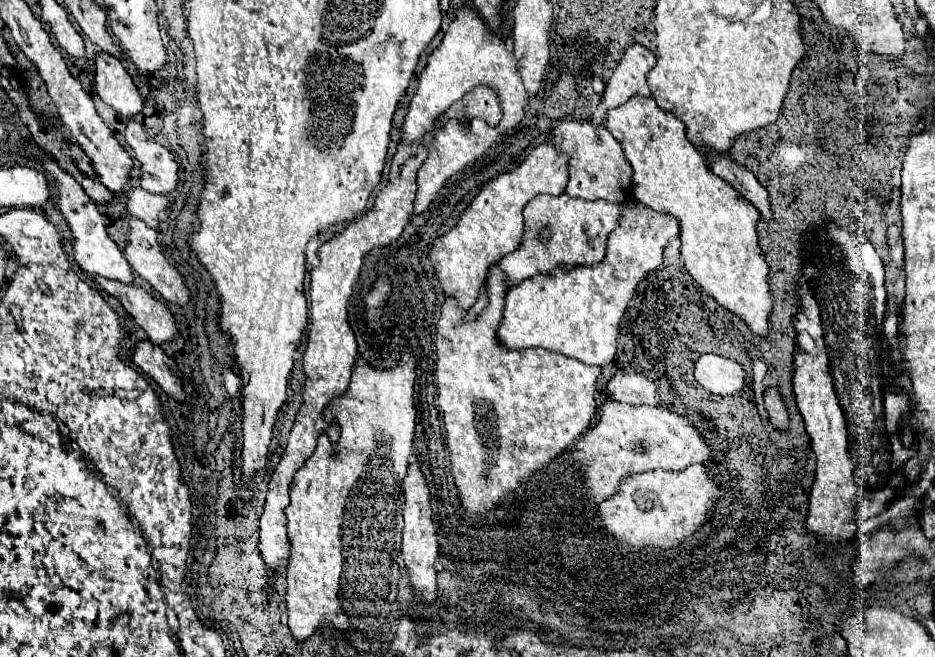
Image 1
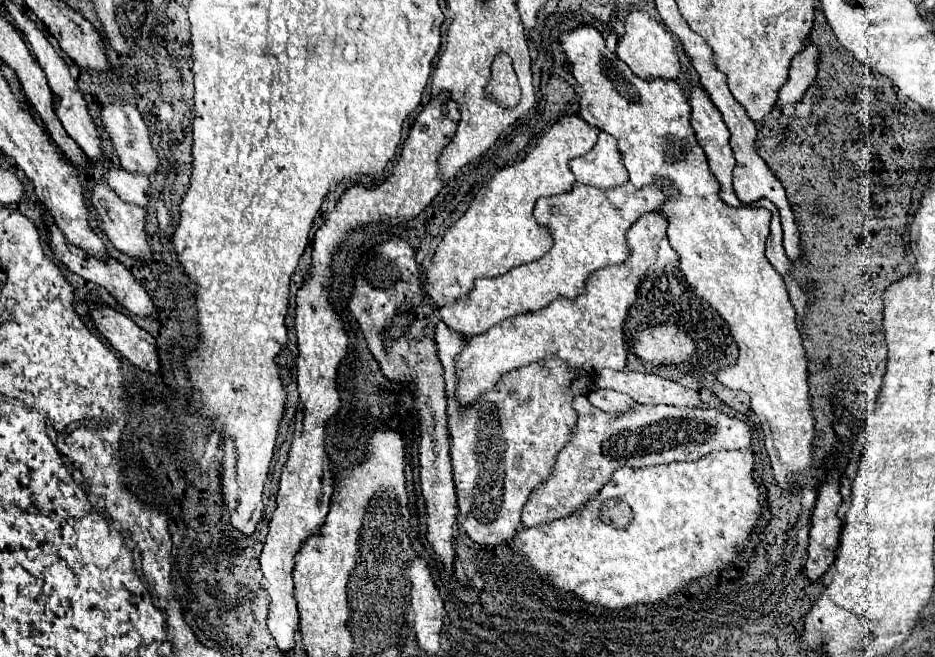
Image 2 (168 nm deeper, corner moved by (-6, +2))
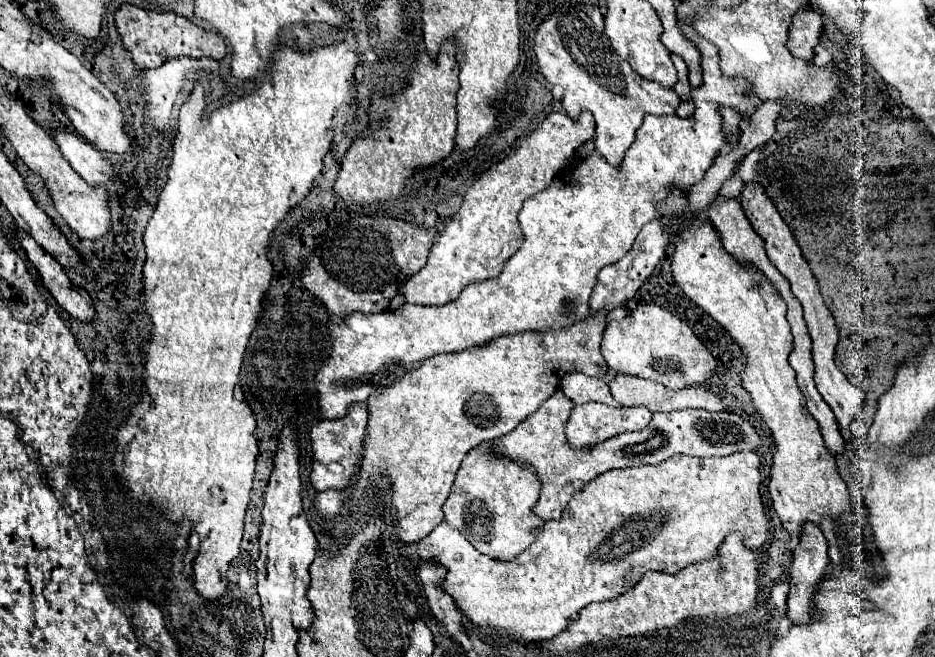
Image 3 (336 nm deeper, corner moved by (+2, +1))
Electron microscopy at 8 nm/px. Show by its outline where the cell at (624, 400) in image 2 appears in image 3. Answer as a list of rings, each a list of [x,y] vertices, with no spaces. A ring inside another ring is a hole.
[[[585,403],[585,405],[579,405],[571,411],[571,415],[565,423],[565,435],[567,435],[567,441],[569,441],[571,449],[587,449],[587,447],[599,445],[605,439],[611,439],[619,433],[641,431],[643,427],[649,425],[651,417],[653,417],[653,413],[647,407],[617,409],[617,407],[607,407],[607,405],[601,405],[601,403]]]

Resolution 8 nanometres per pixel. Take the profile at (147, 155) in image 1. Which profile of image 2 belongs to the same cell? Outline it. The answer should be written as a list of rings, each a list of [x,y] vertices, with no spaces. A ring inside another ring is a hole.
[[[113,102],[113,104],[103,106],[101,118],[103,118],[105,132],[109,134],[109,138],[113,142],[113,148],[115,148],[119,160],[121,160],[121,166],[125,170],[131,170],[131,174],[153,176],[155,172],[161,170],[161,162],[159,162],[157,152],[153,150],[149,130],[147,130],[147,126],[145,126],[139,110],[135,106],[131,106],[131,104],[127,104],[127,102]]]

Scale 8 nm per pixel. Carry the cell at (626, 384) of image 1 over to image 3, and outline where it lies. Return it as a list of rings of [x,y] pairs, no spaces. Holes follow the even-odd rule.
[[[617,375],[615,379],[609,381],[609,389],[611,389],[611,395],[623,403],[625,407],[649,407],[649,411],[657,413],[657,411],[675,411],[675,409],[689,409],[689,407],[695,407],[695,409],[705,409],[705,411],[725,411],[727,407],[723,405],[723,401],[703,389],[703,387],[689,387],[689,389],[683,389],[683,391],[673,391],[673,389],[667,389],[655,381],[647,381],[647,379],[639,379],[639,377],[627,377],[627,375]]]

